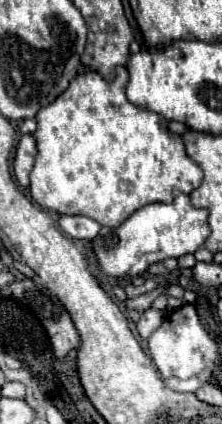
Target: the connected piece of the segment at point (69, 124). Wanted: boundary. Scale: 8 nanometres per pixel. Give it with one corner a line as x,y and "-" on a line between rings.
124,66
116,68
116,78
106,82
98,72
78,74
66,92
52,104
38,110
36,116
36,164
30,172
30,194
42,208
58,214
82,214
102,226
118,228
132,212
152,202
172,202
172,190
190,194
202,184
202,170
184,150
182,138
166,130
166,120
150,110
128,102
126,84
130,76

